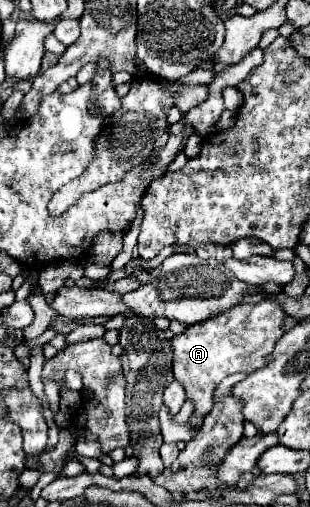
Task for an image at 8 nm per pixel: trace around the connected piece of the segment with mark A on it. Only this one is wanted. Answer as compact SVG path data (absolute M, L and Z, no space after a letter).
M264 300L262 304L240 304L212 320L188 326L186 332L172 338L174 378L182 382L186 396L194 400L198 414L208 414L212 410L214 388L226 376L238 372L250 374L266 366L266 358L284 334L286 318L286 312L278 308L276 300Z

